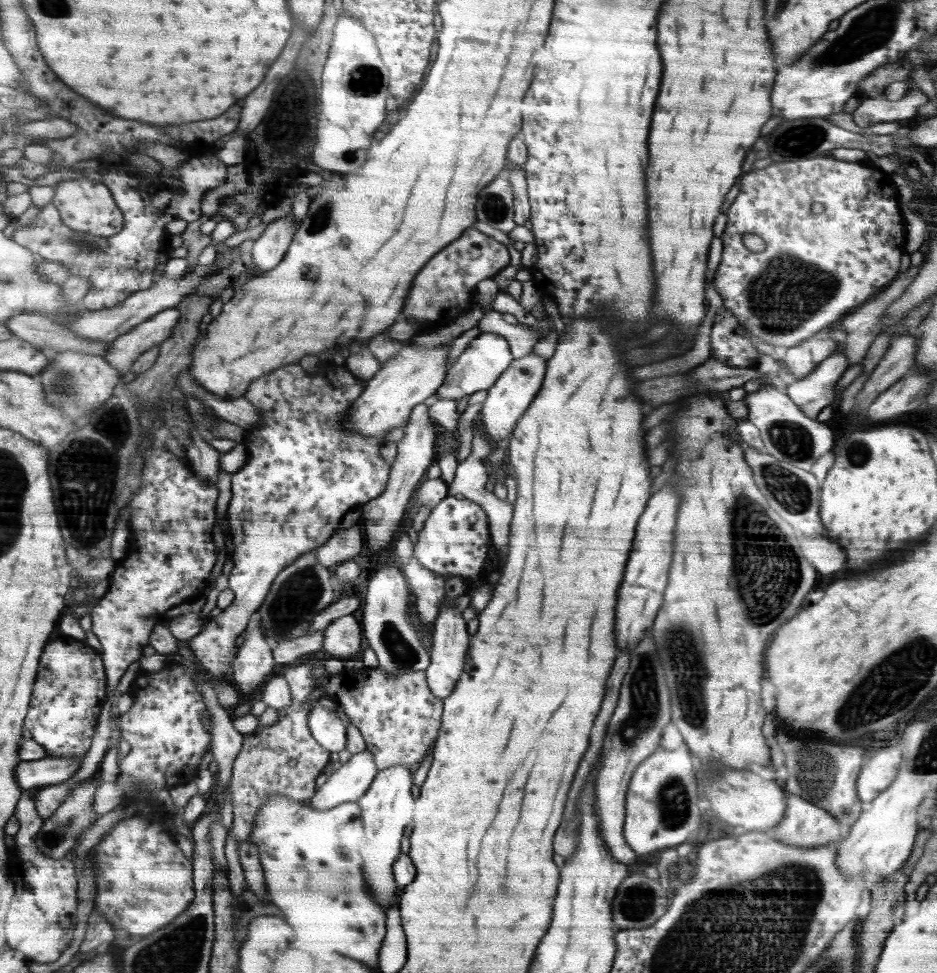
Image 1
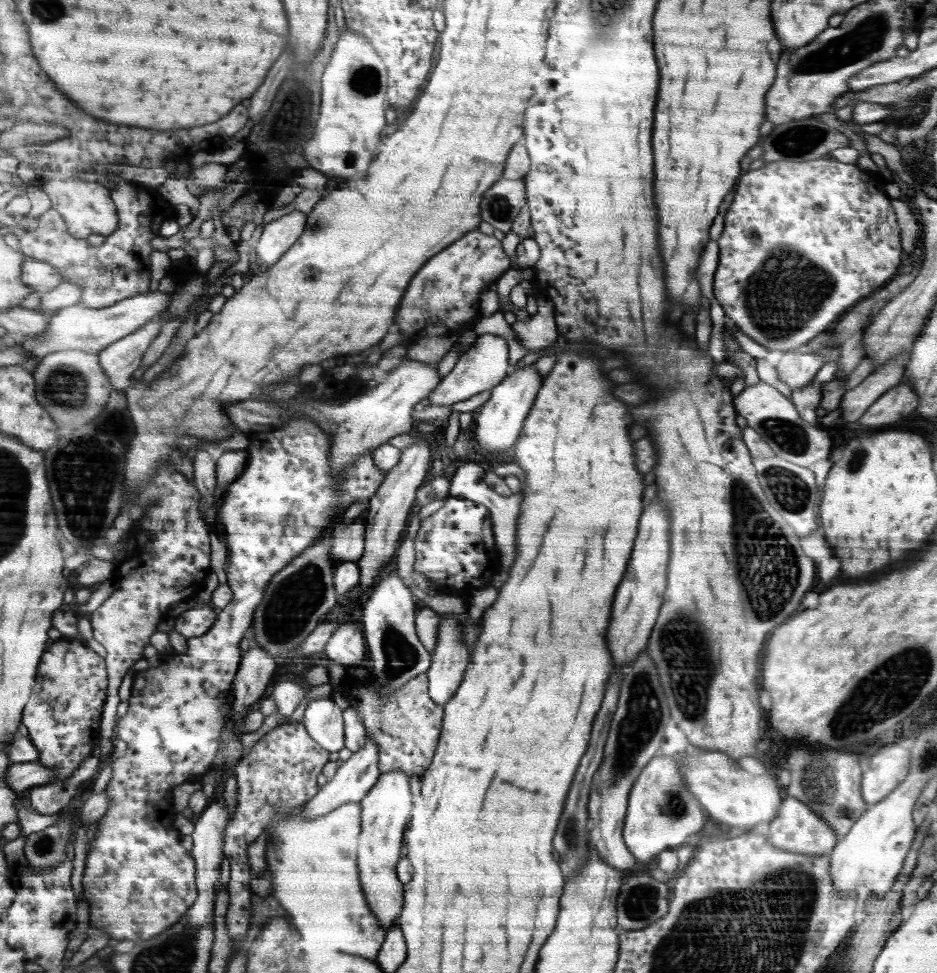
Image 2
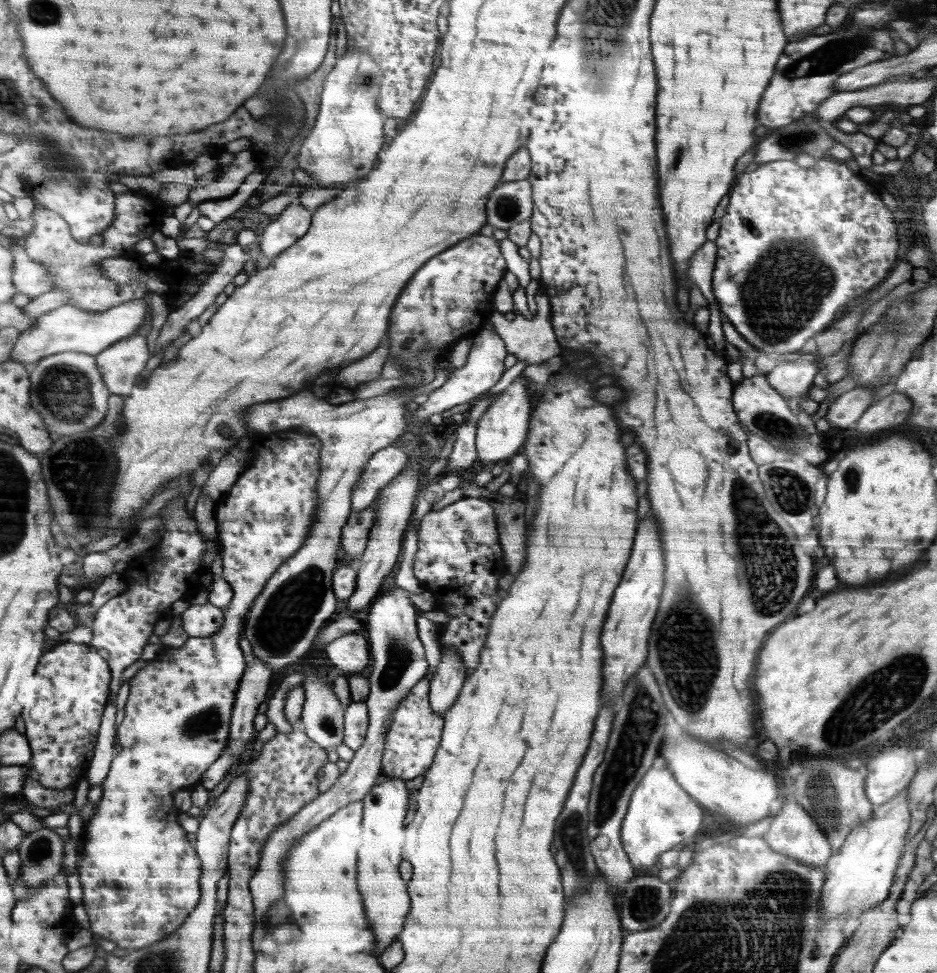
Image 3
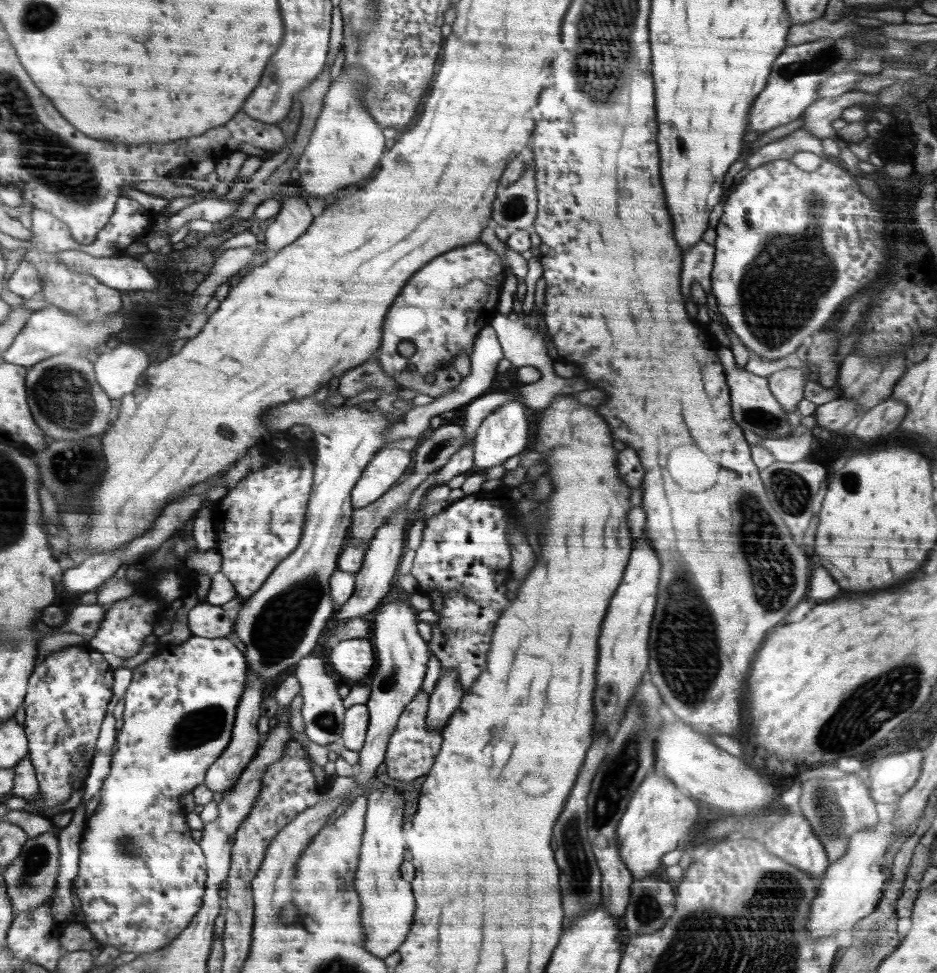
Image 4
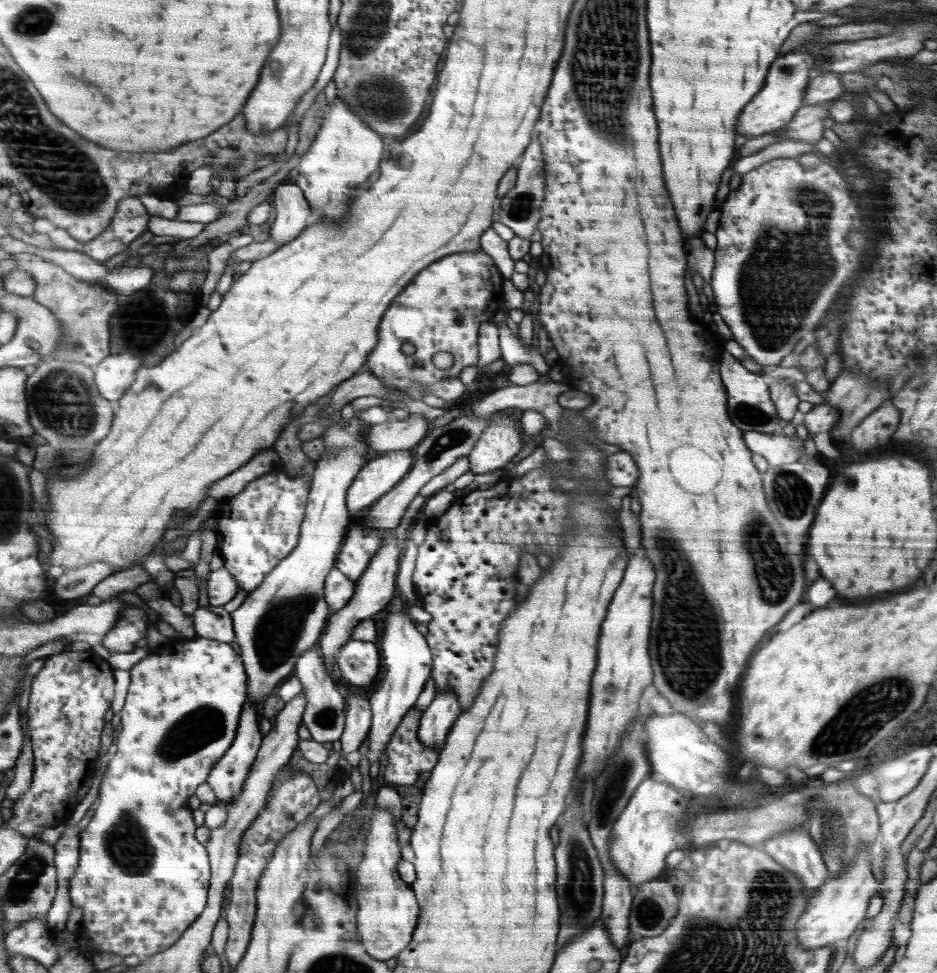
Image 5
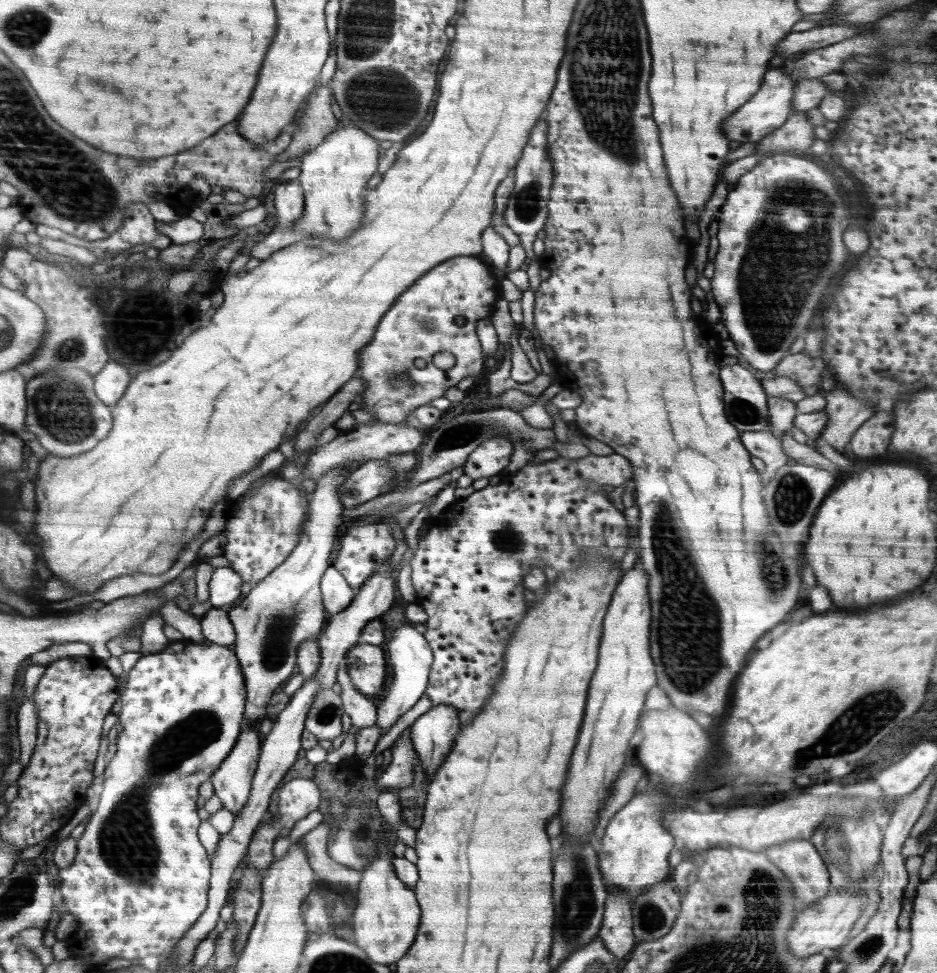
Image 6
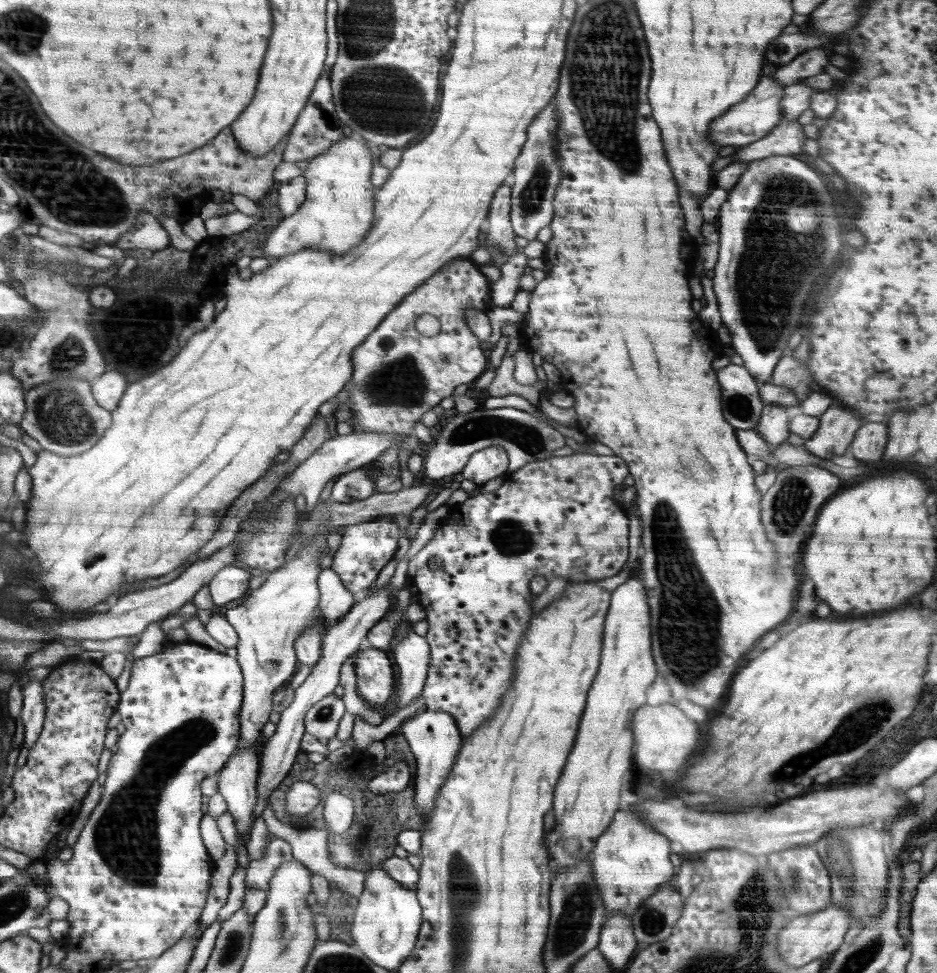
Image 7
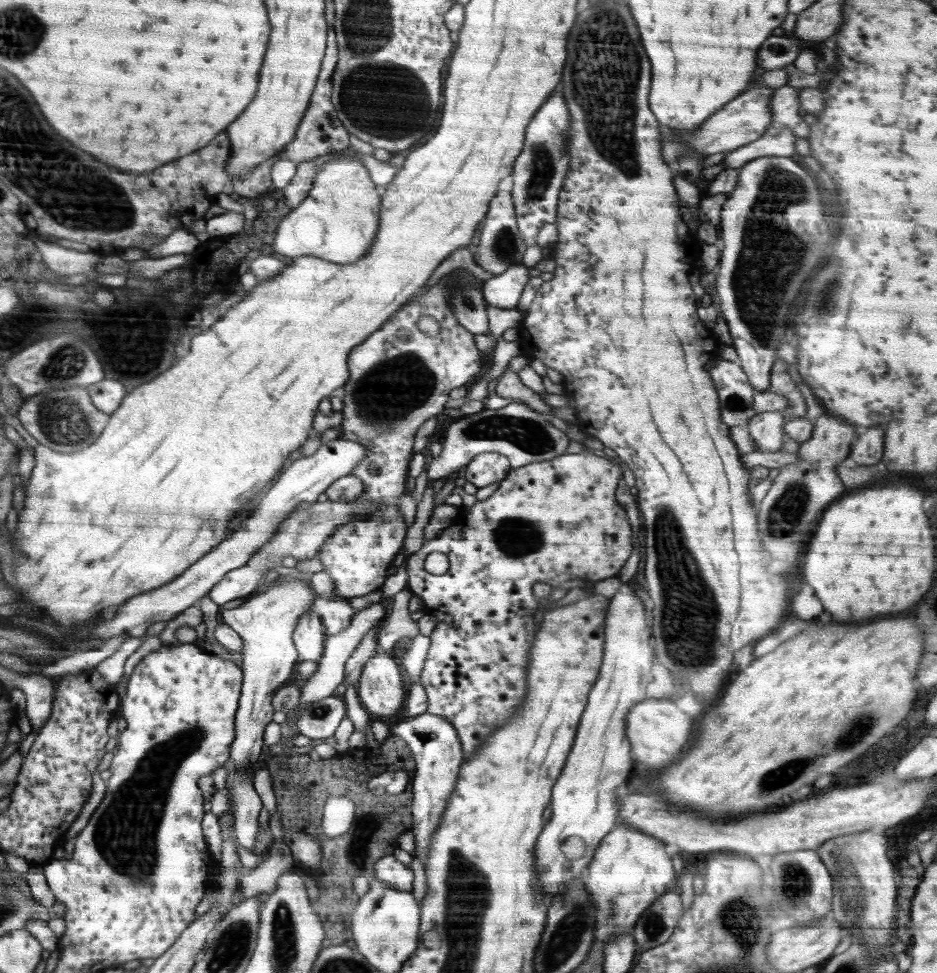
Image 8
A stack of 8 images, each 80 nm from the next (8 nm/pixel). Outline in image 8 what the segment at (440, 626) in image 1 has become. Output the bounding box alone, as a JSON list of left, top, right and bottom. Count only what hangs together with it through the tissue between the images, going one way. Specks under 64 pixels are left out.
[389,711,464,864]

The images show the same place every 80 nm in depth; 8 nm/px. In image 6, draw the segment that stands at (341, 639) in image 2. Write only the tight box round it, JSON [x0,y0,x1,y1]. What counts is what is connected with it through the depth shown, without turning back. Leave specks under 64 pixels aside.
[341,644,388,700]

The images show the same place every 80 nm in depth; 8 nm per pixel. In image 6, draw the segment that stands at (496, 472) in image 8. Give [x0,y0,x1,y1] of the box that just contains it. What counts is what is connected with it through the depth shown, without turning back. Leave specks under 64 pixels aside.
[464,436,513,481]

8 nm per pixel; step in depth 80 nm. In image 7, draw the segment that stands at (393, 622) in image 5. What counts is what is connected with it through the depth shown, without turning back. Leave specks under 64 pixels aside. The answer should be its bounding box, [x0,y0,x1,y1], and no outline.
[385,629,430,717]

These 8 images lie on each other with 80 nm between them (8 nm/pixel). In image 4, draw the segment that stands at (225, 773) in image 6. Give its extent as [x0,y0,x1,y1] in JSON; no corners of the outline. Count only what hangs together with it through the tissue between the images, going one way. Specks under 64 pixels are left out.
[204,674,265,795]

